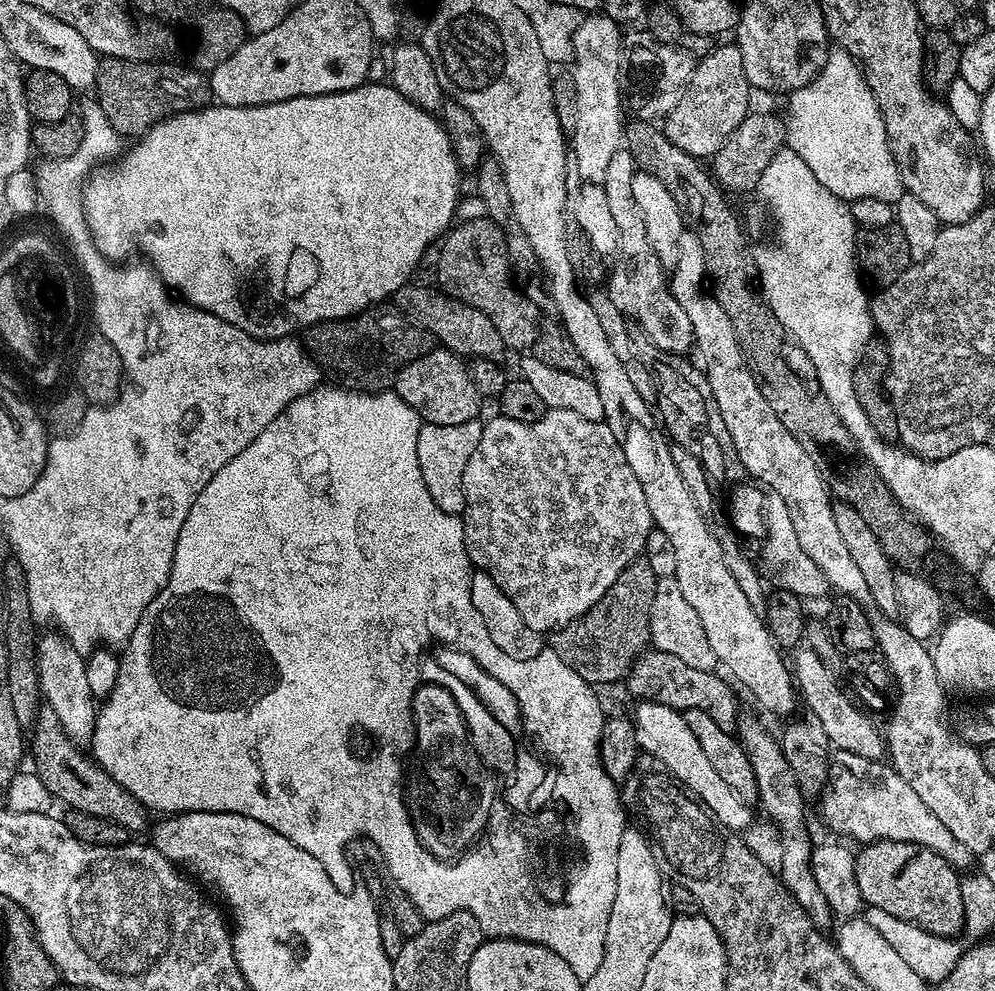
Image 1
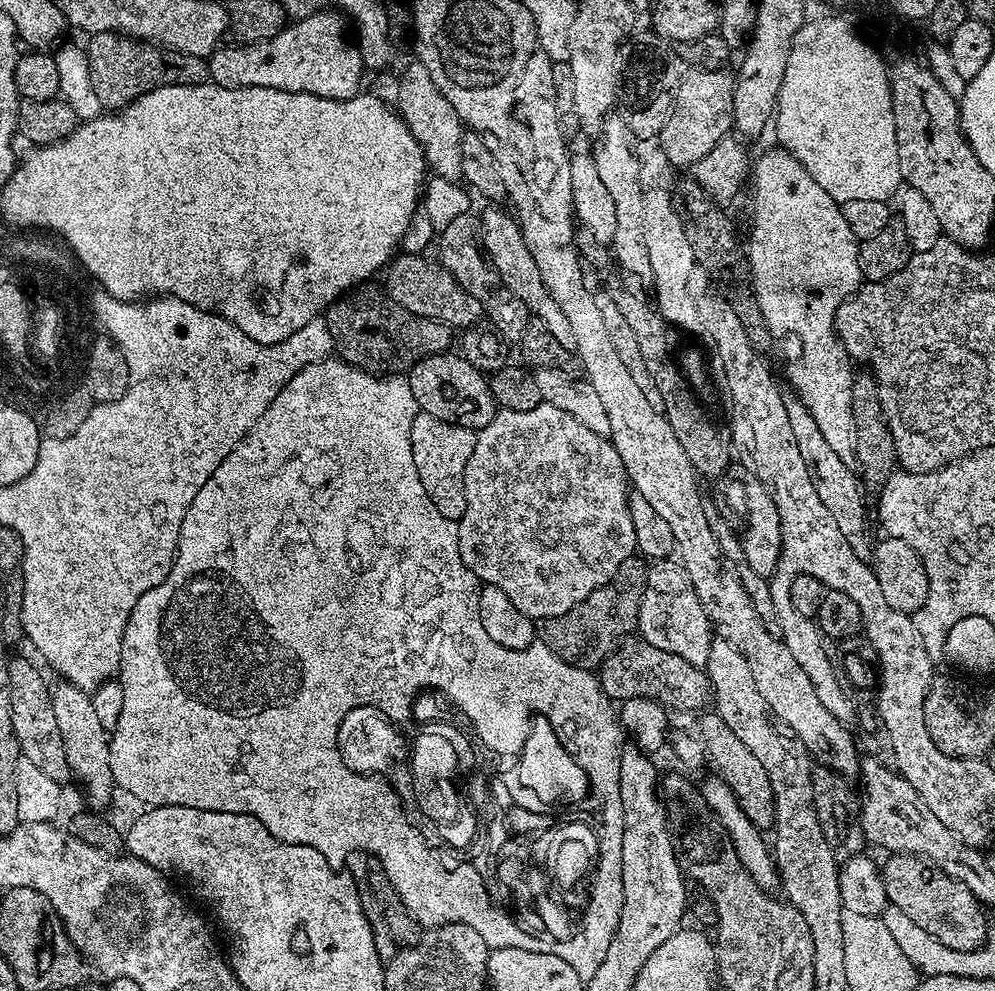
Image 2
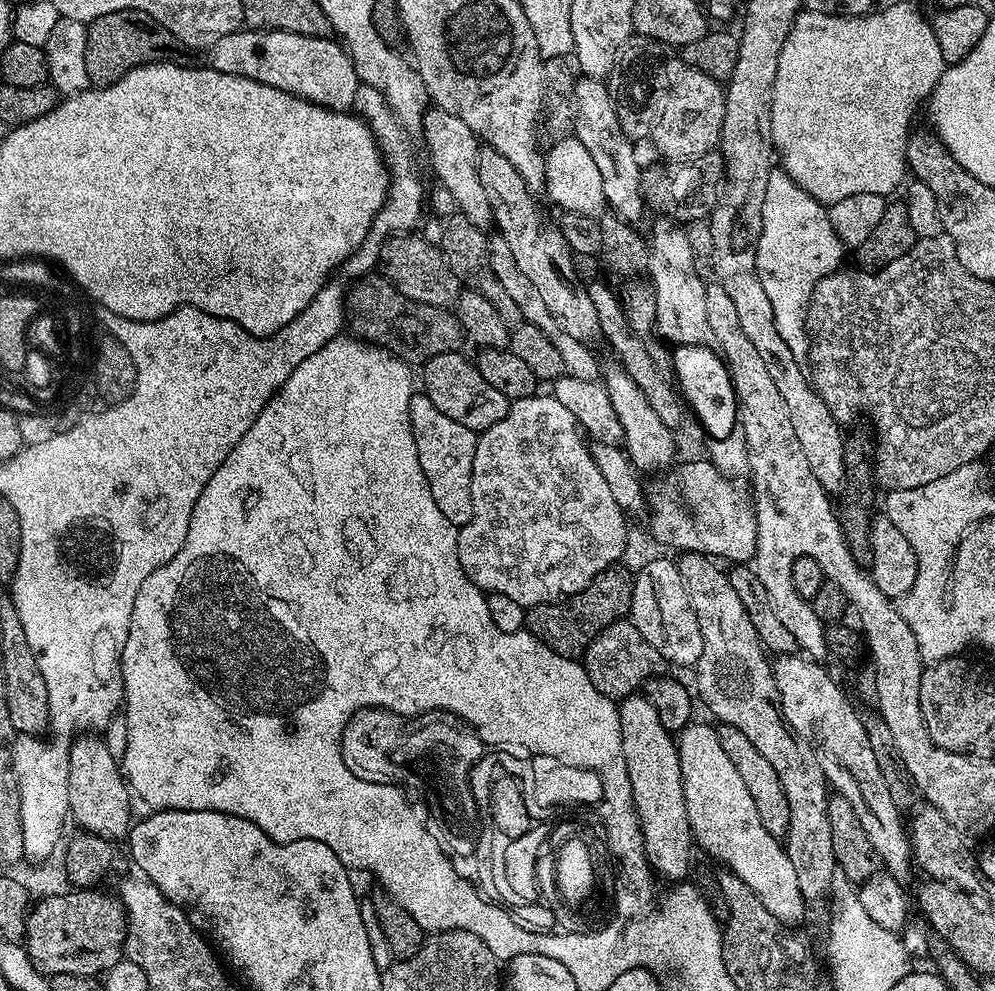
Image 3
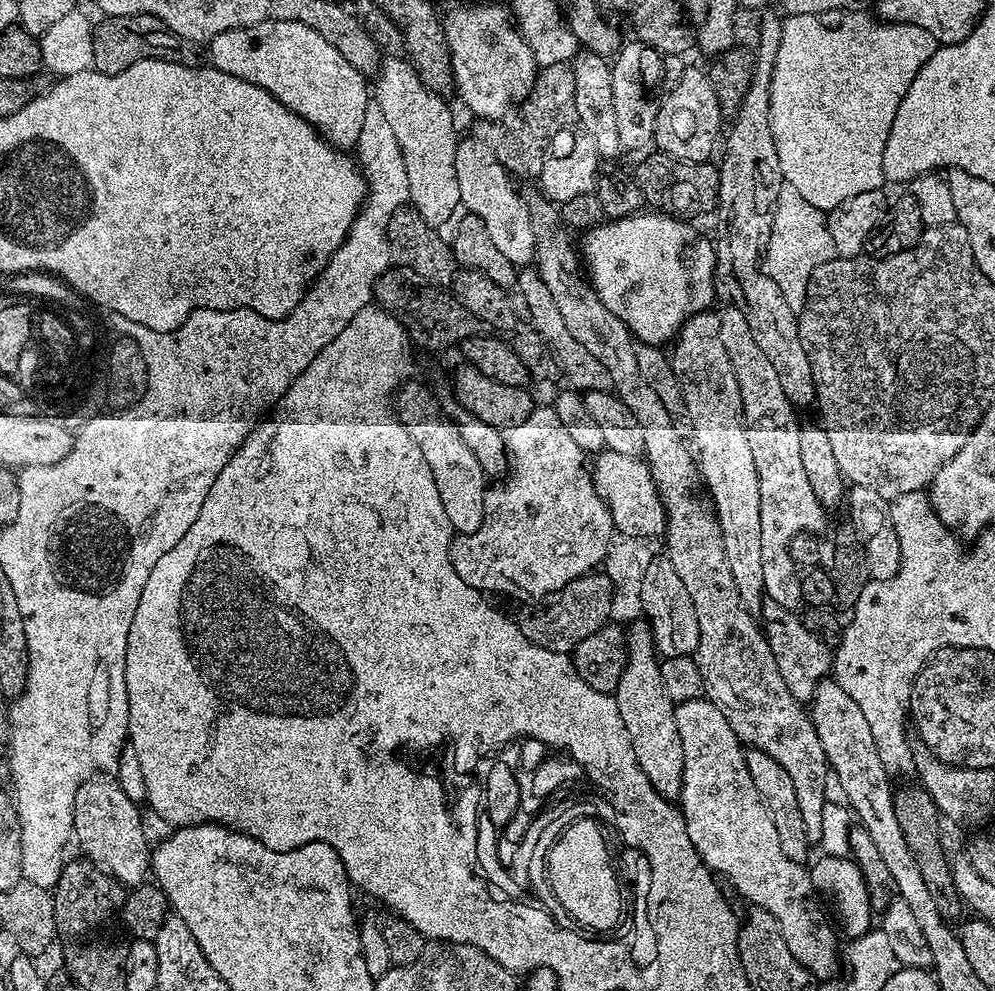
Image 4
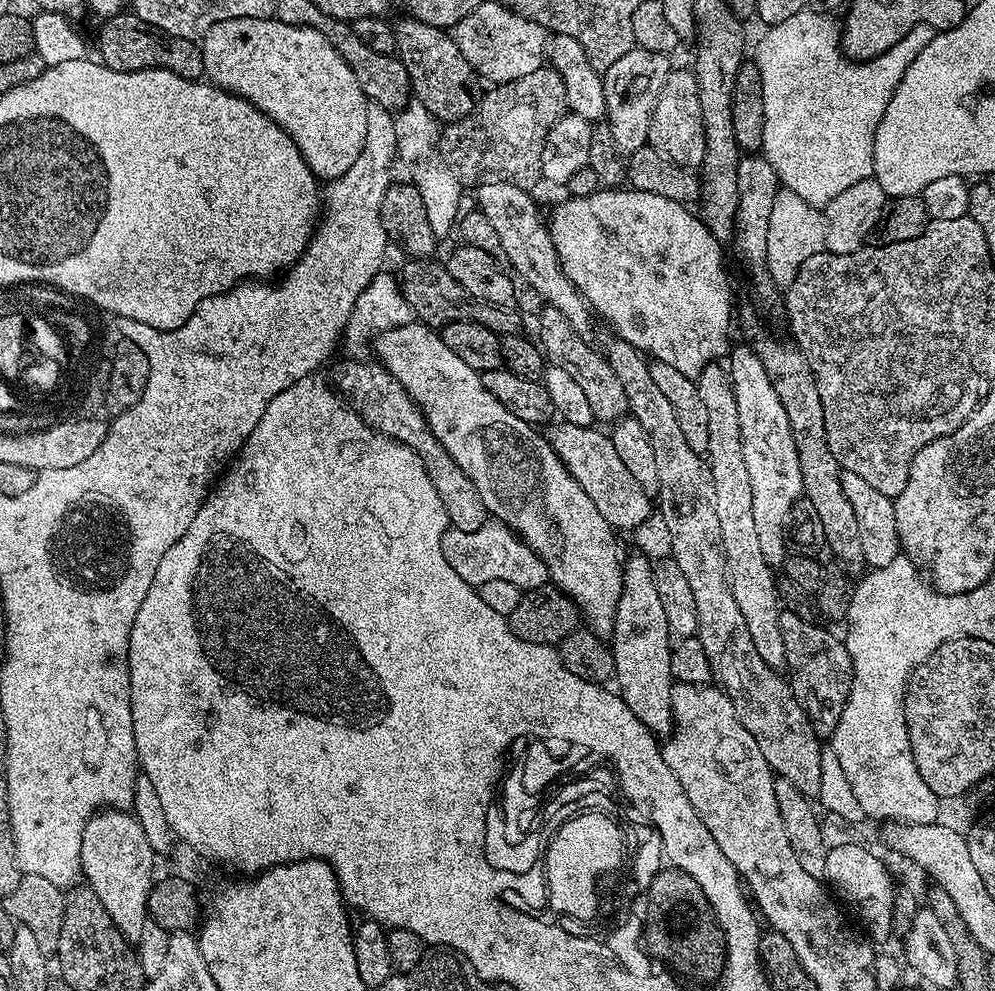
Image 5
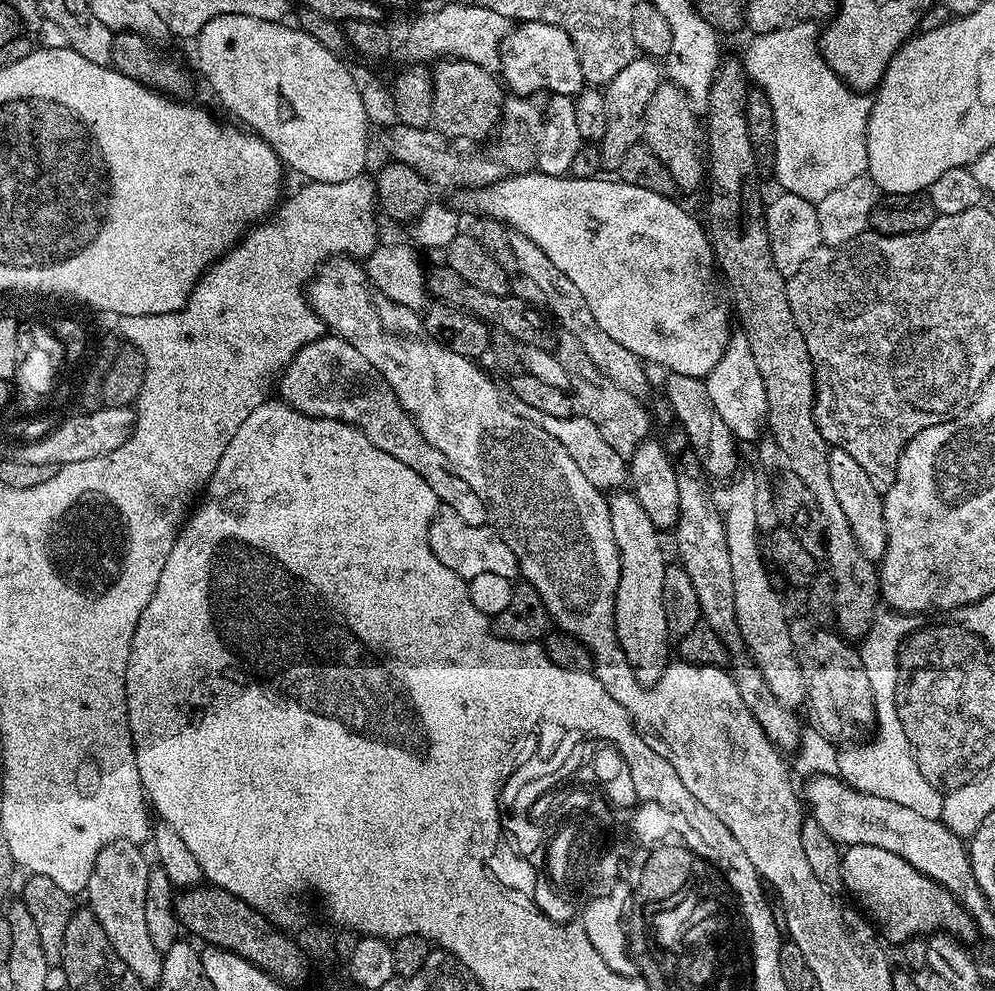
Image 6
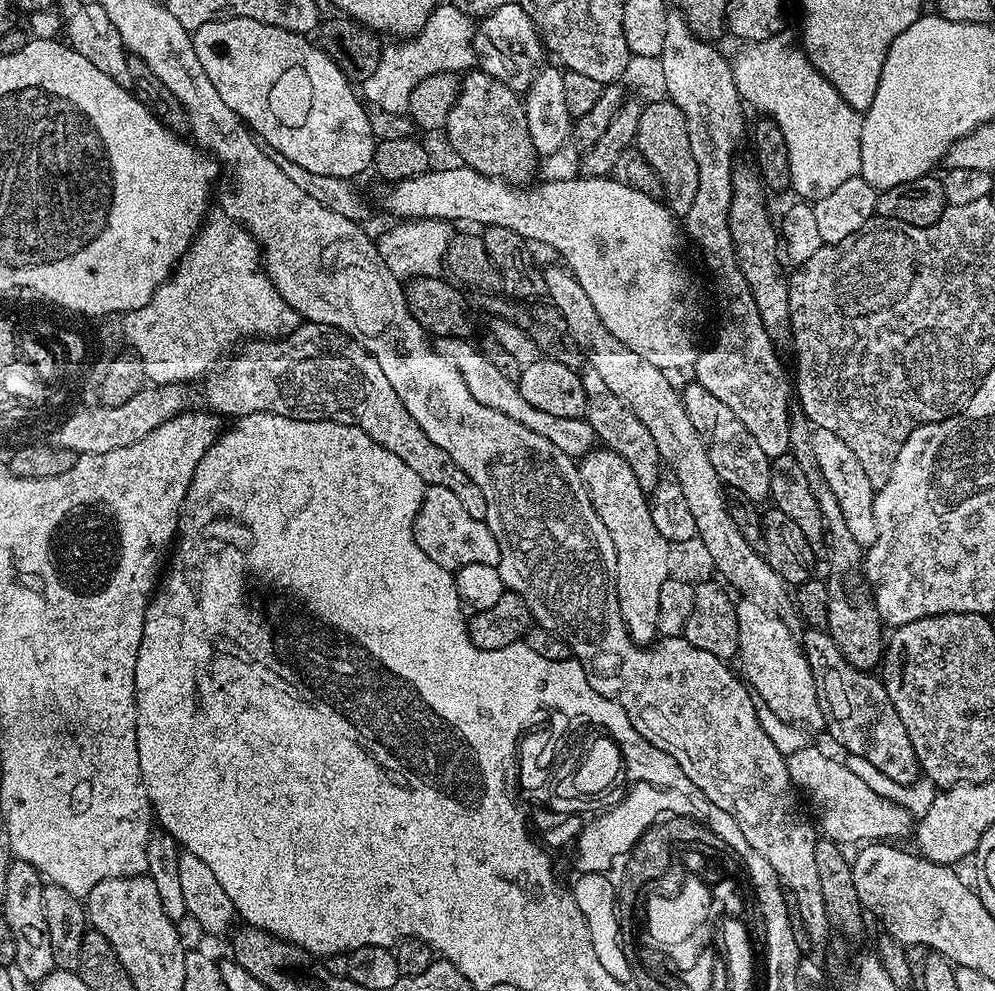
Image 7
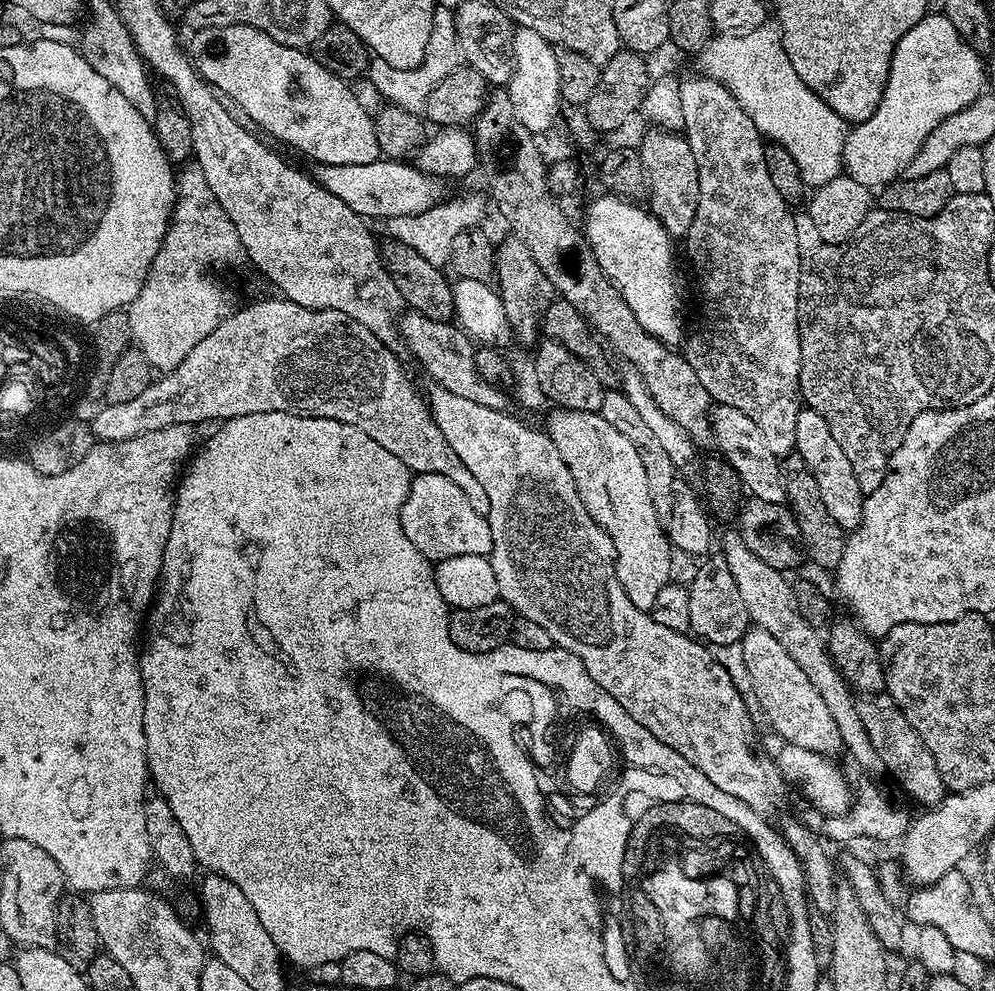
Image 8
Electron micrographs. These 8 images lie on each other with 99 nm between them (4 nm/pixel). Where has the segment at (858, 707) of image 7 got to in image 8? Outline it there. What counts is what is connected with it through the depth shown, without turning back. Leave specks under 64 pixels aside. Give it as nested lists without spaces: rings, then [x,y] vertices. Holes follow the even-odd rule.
[[[877,694],[861,699],[858,704],[862,726],[866,726],[866,734],[870,734],[870,742],[874,750],[878,750],[880,763],[922,806],[935,806],[944,800],[946,789],[942,782],[942,774],[938,774],[938,764],[934,756],[922,742],[918,730],[906,722],[906,714],[898,707],[891,696]]]

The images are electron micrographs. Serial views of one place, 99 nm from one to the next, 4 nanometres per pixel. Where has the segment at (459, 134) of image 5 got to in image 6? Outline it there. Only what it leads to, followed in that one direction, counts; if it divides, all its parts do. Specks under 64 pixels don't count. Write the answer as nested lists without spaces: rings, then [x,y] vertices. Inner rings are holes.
[[[515,94],[509,95],[505,99],[502,105],[502,115],[498,123],[498,134],[500,132],[500,137],[496,140],[496,148],[482,148],[486,146],[476,146],[473,152],[459,152],[457,145],[453,143],[452,140],[446,138],[440,132],[436,131],[432,126],[426,128],[415,128],[414,126],[406,126],[405,124],[397,123],[395,126],[388,126],[383,129],[384,132],[380,136],[380,144],[389,152],[391,159],[398,164],[406,164],[414,169],[418,175],[424,180],[427,180],[429,185],[435,186],[436,184],[440,188],[468,188],[467,190],[475,190],[478,188],[485,188],[488,184],[493,184],[499,180],[505,180],[511,176],[524,176],[526,173],[533,171],[536,168],[536,150],[540,147],[540,131],[544,128],[544,105],[545,101],[541,99],[539,95],[533,94],[530,96],[518,96]]]

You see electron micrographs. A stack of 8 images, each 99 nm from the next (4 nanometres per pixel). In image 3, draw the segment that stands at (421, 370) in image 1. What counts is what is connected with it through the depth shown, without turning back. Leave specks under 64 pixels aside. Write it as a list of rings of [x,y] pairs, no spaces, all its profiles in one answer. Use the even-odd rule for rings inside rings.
[[[460,352],[438,354],[434,358],[423,361],[423,368],[423,395],[428,396],[430,402],[434,402],[434,406],[438,406],[438,410],[446,414],[446,418],[454,418],[454,422],[462,422],[462,426],[477,434],[494,426],[494,422],[502,422],[502,418],[506,418],[510,407],[508,396],[502,394],[502,390],[494,390],[494,386],[490,386],[490,382],[486,382],[482,374],[478,374],[475,363],[469,357],[467,360]]]

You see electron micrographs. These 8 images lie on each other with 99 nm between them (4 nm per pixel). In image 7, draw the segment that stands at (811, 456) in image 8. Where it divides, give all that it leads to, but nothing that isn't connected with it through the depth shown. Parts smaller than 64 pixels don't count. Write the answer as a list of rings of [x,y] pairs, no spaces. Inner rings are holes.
[[[816,428],[812,432],[812,453],[826,486],[838,500],[838,507],[842,510],[842,518],[846,518],[846,530],[850,530],[853,545],[867,550],[878,538],[878,522],[874,522],[876,489],[870,486],[866,470],[862,470],[862,465],[850,446],[846,446],[846,442],[838,438],[838,434],[830,434],[830,430],[825,428]]]

